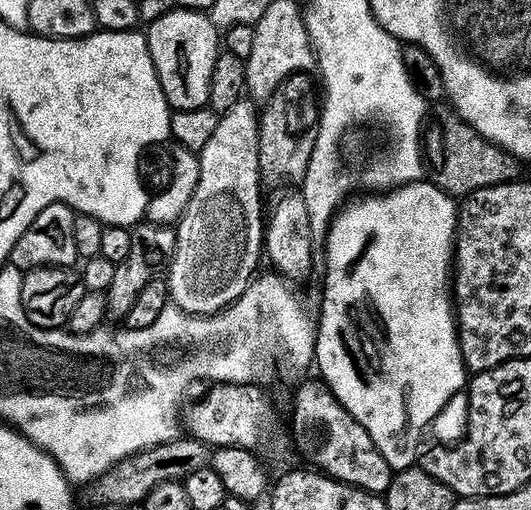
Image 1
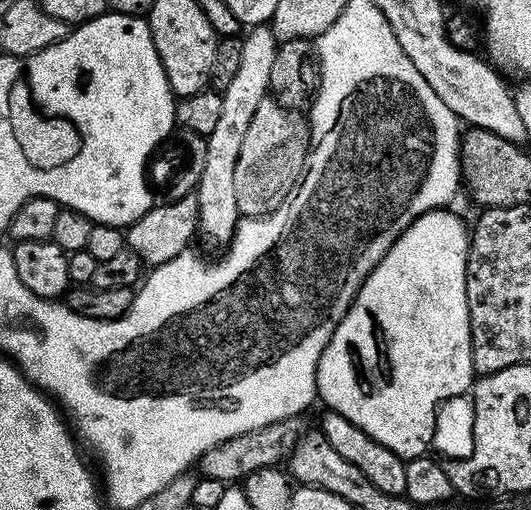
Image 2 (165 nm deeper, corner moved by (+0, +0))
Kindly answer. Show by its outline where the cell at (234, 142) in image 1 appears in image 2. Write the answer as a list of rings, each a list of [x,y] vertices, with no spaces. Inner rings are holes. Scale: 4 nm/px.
[[[256,26],[249,32],[252,33],[243,37],[242,66],[238,66],[238,75],[222,93],[222,114],[214,125],[214,134],[207,136],[206,170],[202,170],[200,186],[194,193],[200,211],[199,235],[205,236],[210,243],[221,246],[231,241],[236,226],[242,219],[242,213],[238,210],[238,198],[234,194],[234,164],[238,162],[238,150],[242,150],[242,138],[246,138],[246,126],[250,126],[254,110],[258,110],[258,106],[266,99],[270,66],[274,66],[274,54],[278,47],[271,27]]]

